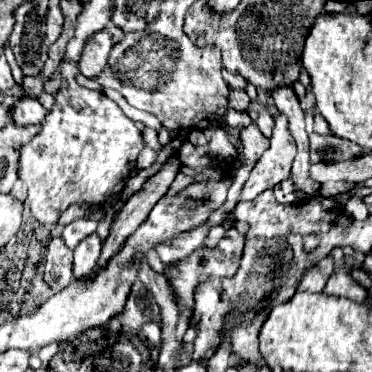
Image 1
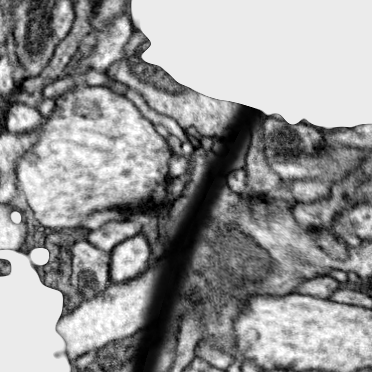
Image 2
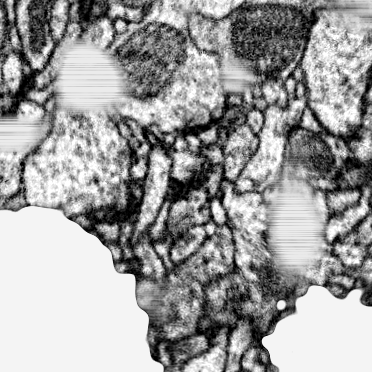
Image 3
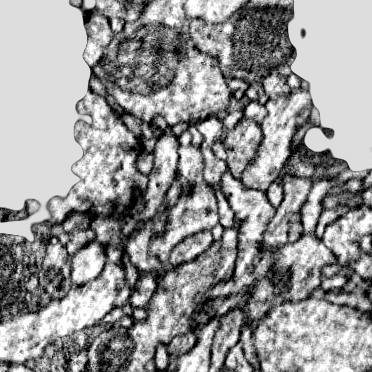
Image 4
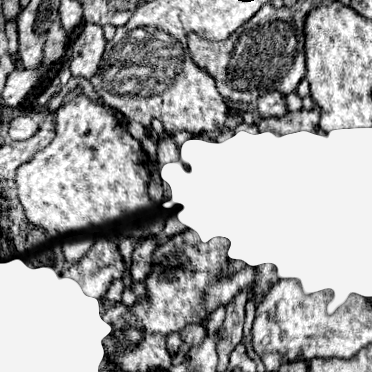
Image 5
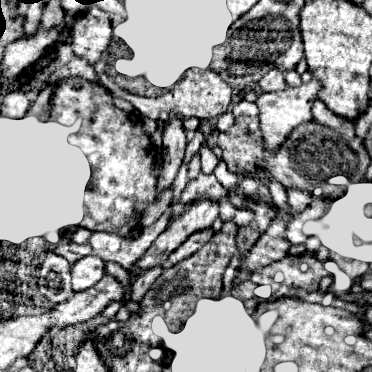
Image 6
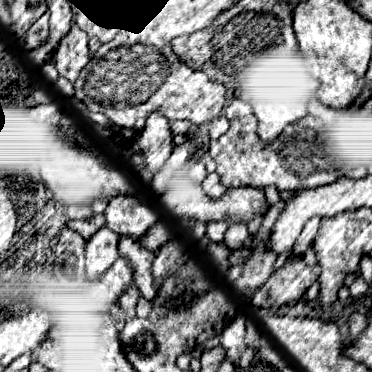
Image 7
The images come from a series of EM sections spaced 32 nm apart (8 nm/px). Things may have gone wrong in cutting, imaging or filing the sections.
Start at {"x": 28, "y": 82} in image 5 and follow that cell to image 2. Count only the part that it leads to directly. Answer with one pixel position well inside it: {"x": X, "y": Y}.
{"x": 4, "y": 82}

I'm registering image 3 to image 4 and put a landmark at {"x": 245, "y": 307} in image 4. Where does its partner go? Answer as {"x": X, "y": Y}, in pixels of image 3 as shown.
{"x": 255, "y": 308}

